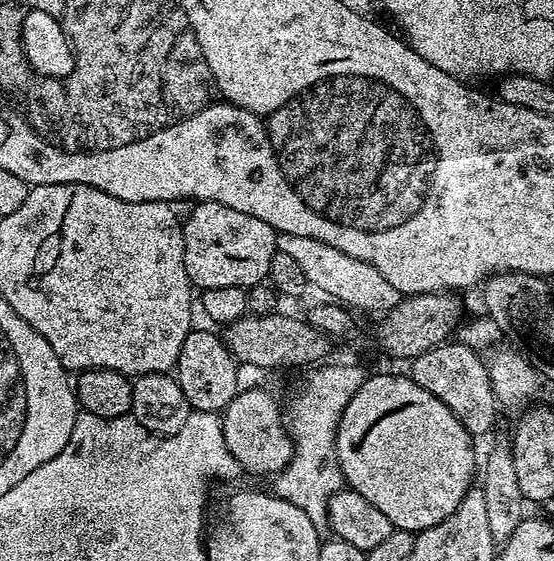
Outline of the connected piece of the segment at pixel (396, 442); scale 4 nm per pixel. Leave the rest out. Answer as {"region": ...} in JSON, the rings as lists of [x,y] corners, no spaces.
{"region":[[[370,373],[366,377],[359,392],[355,392],[355,396],[351,396],[351,400],[339,420],[337,455],[341,465],[341,476],[348,489],[359,492],[359,496],[363,496],[363,500],[375,504],[375,508],[379,508],[379,512],[384,512],[387,515],[387,520],[391,520],[391,524],[396,529],[420,532],[447,520],[447,516],[451,516],[451,512],[455,512],[455,508],[459,508],[463,496],[467,496],[467,492],[474,485],[473,473],[476,475],[479,470],[479,454],[477,458],[476,452],[473,451],[474,435],[469,434],[467,428],[463,428],[463,424],[459,424],[459,420],[455,420],[455,412],[451,412],[451,408],[447,408],[447,404],[443,404],[443,400],[431,396],[431,392],[427,392],[427,388],[419,388],[419,384],[415,384],[412,378],[404,373],[401,374]]]}

